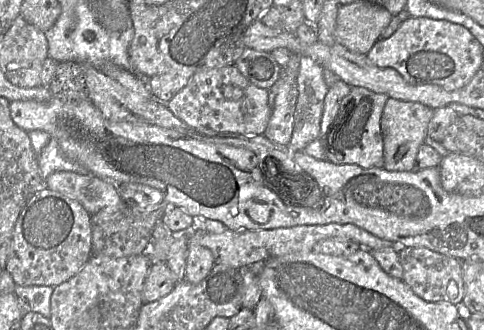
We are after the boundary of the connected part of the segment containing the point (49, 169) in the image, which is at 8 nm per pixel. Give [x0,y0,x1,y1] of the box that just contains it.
[38,137,90,186]

